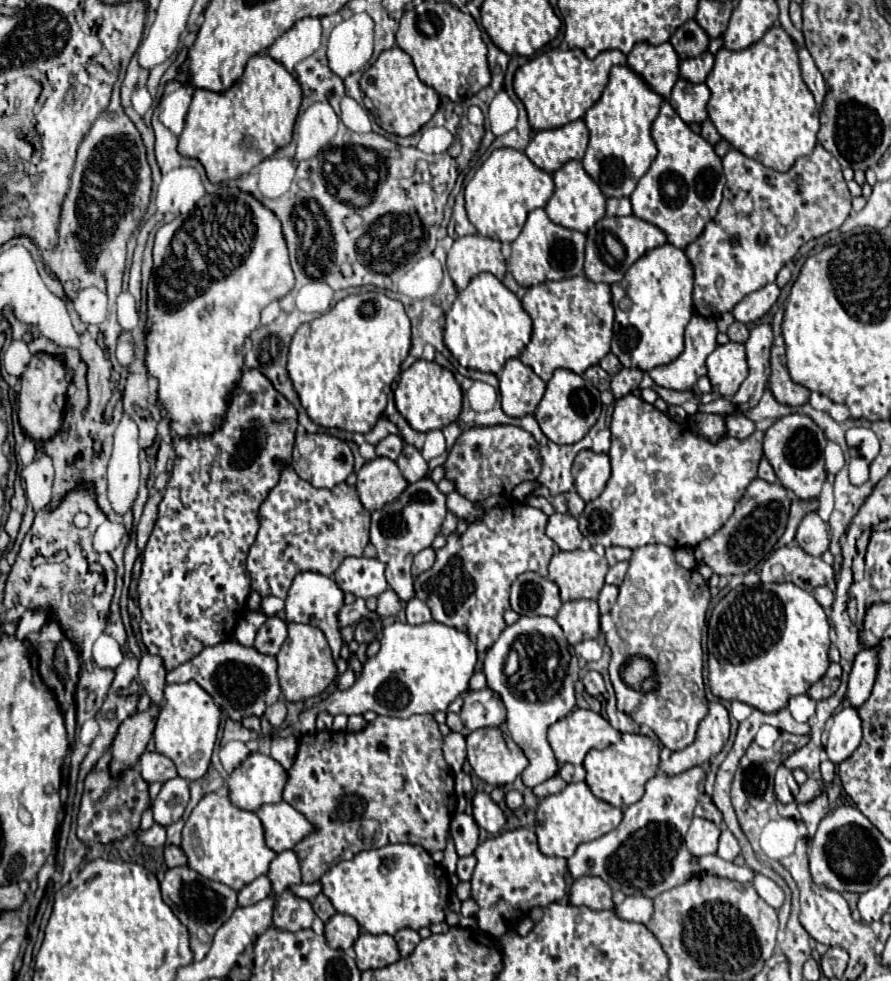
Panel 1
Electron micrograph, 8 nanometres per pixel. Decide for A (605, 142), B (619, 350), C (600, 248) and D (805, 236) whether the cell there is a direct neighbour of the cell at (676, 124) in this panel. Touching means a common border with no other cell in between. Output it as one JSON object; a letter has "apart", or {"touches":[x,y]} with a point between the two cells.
{"A":{"touches":[656,148]},"B":{"touches":[675,246]},"C":{"touches":[653,225]},"D":{"touches":[718,207]}}

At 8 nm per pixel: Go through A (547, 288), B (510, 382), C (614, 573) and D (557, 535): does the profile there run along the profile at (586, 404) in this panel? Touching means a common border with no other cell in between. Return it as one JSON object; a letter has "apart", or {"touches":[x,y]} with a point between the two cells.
{"A":{"touches":[565,369]},"B":{"touches":[541,398]},"C":"apart","D":"apart"}

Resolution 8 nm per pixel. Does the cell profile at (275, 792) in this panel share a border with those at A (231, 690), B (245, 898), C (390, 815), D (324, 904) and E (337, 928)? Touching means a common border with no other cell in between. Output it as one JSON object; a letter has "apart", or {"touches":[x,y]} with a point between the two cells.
{"A":"apart","B":"apart","C":{"touches":[285,784]},"D":"apart","E":"apart"}

